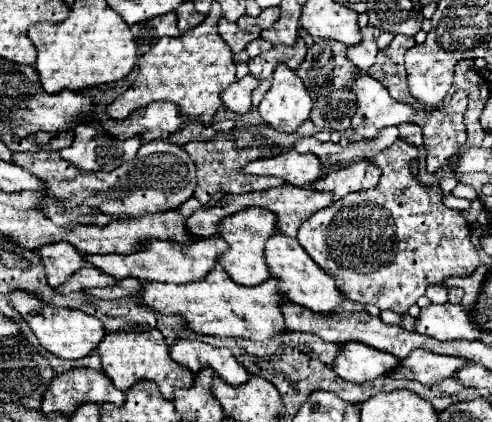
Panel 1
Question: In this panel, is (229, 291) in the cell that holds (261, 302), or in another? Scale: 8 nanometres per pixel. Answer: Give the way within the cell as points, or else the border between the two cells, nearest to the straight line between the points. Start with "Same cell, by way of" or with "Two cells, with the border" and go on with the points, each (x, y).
Same cell, by way of (246, 294)

